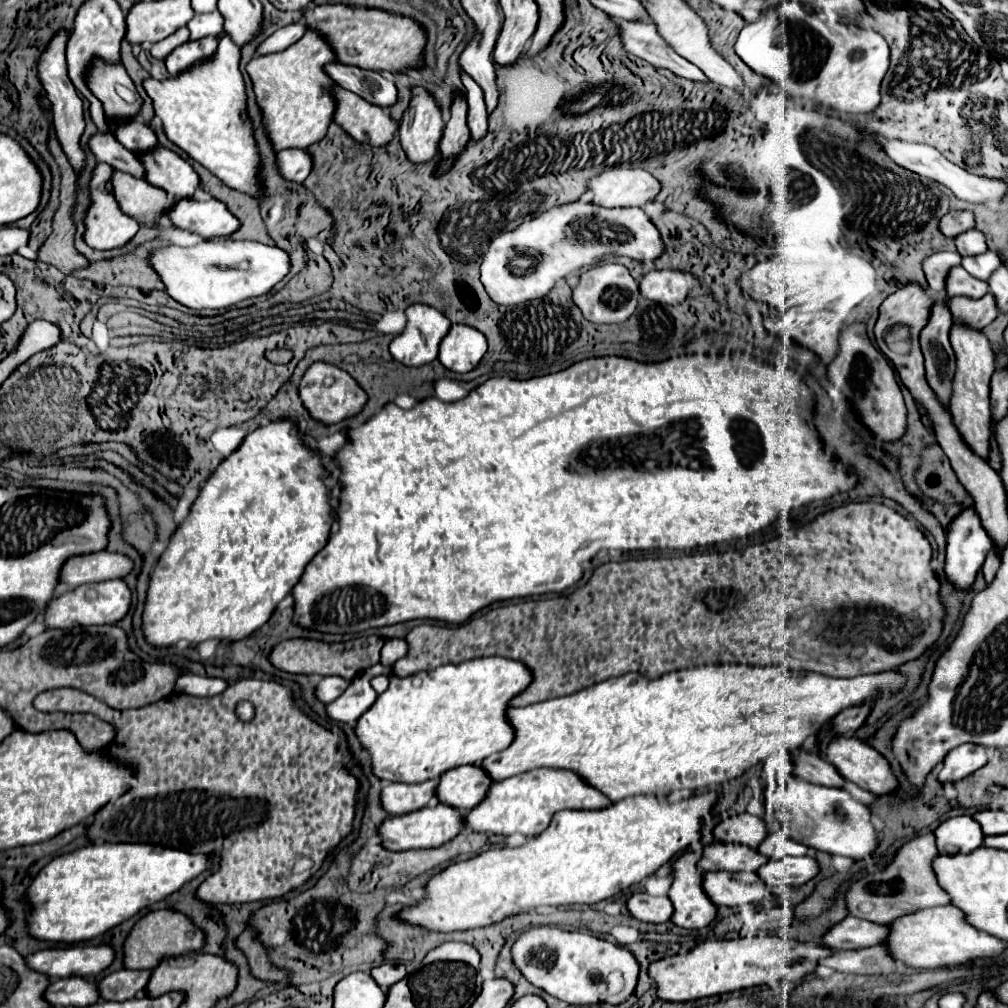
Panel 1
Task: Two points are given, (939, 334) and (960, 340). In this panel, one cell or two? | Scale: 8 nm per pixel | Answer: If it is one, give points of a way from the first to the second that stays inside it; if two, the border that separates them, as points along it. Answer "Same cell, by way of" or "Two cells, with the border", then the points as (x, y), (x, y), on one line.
Two cells, with the border (948, 407), (950, 397), (952, 394), (952, 381), (956, 372), (956, 358), (953, 347), (950, 343), (949, 336), (951, 326), (954, 323)

